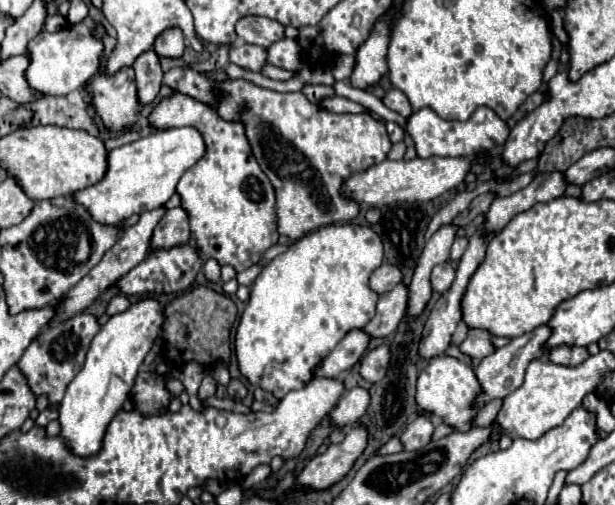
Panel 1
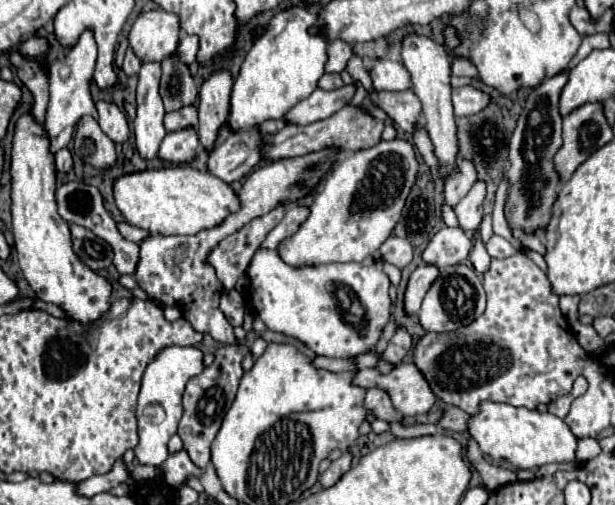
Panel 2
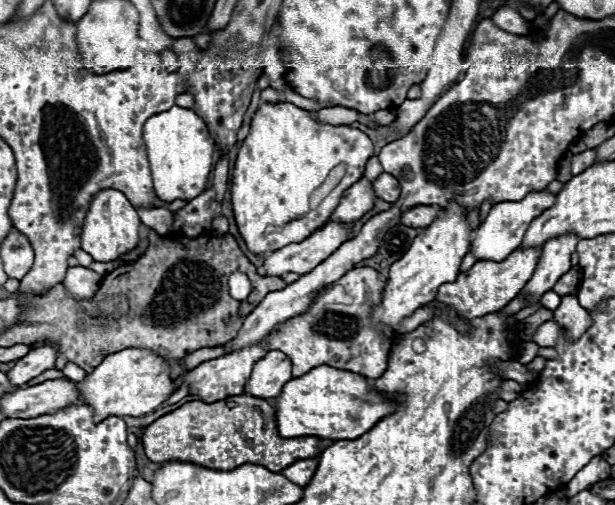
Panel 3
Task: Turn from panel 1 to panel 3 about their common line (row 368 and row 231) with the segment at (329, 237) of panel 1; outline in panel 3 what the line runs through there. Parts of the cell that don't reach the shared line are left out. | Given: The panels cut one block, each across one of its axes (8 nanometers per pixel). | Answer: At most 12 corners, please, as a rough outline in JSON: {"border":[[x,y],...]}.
{"border":[[290,102],[260,104],[230,184],[248,250],[298,244],[310,194],[374,146]]}

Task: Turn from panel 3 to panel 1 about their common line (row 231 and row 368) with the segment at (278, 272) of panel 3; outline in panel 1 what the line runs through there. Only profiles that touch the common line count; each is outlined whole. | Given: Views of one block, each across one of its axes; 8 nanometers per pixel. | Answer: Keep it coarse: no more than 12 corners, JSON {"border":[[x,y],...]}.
{"border":[[350,330],[314,370],[340,378],[368,350],[372,336]]}

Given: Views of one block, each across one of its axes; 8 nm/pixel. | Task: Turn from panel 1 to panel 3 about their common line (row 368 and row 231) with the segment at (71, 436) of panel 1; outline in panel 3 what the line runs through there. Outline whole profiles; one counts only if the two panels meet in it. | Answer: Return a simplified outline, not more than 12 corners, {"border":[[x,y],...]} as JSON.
{"border":[[106,188],[86,210],[80,244],[98,262],[136,248],[140,218]]}

